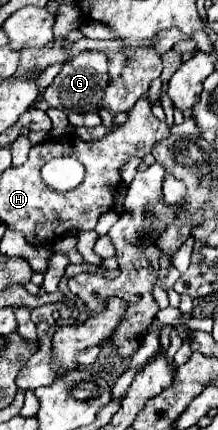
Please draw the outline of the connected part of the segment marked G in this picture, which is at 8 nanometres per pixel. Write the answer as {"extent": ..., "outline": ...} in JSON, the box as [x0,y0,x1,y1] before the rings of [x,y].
{"extent":[44,52,108,114],"outline":[[[82,52],[80,56],[62,64],[62,70],[54,78],[54,82],[46,88],[44,100],[64,114],[68,112],[92,112],[98,108],[98,102],[104,96],[104,88],[108,84],[108,60],[102,52]]]}

